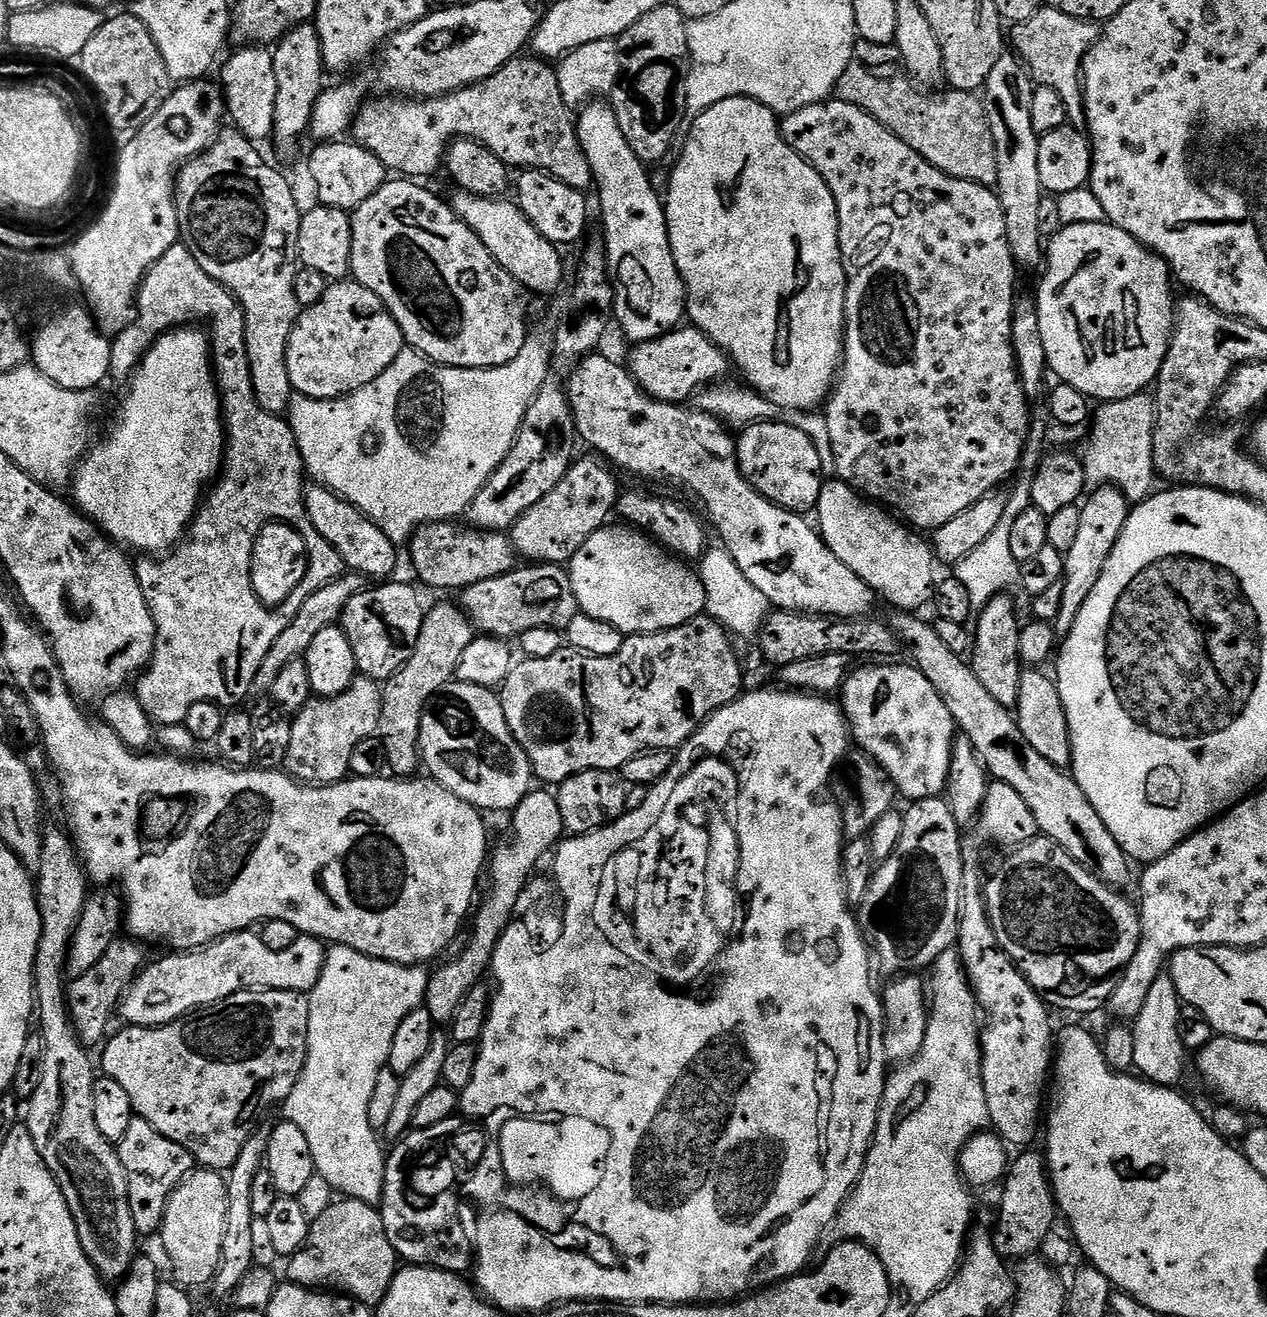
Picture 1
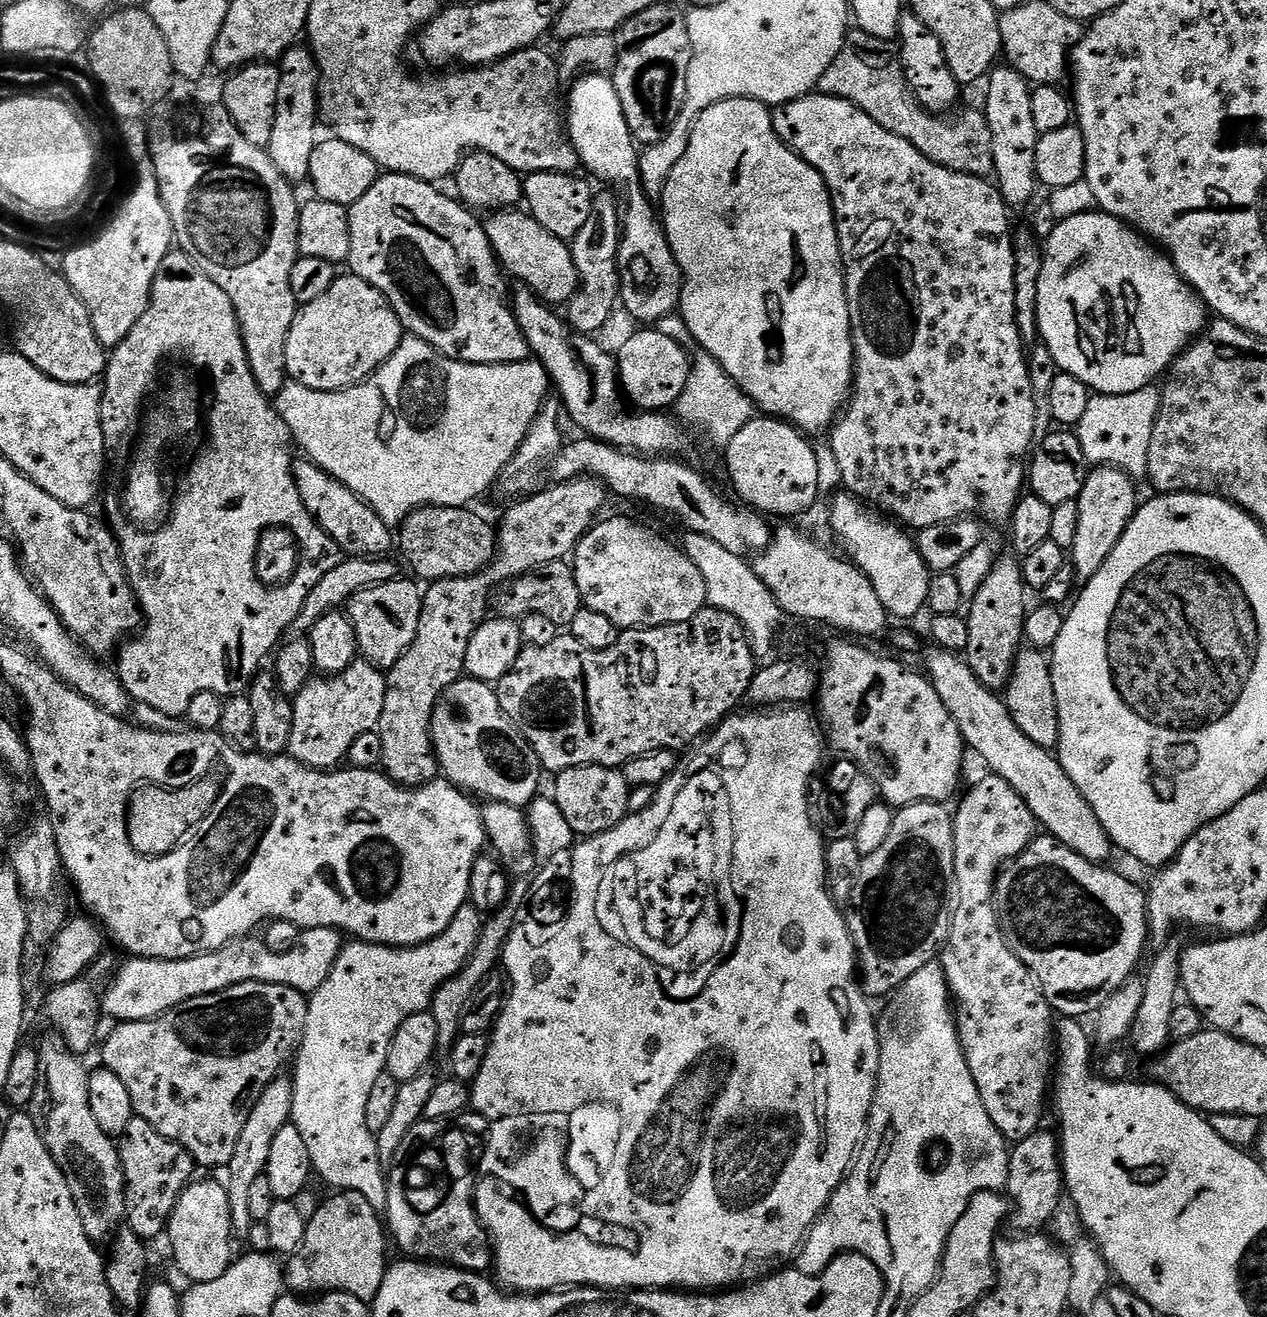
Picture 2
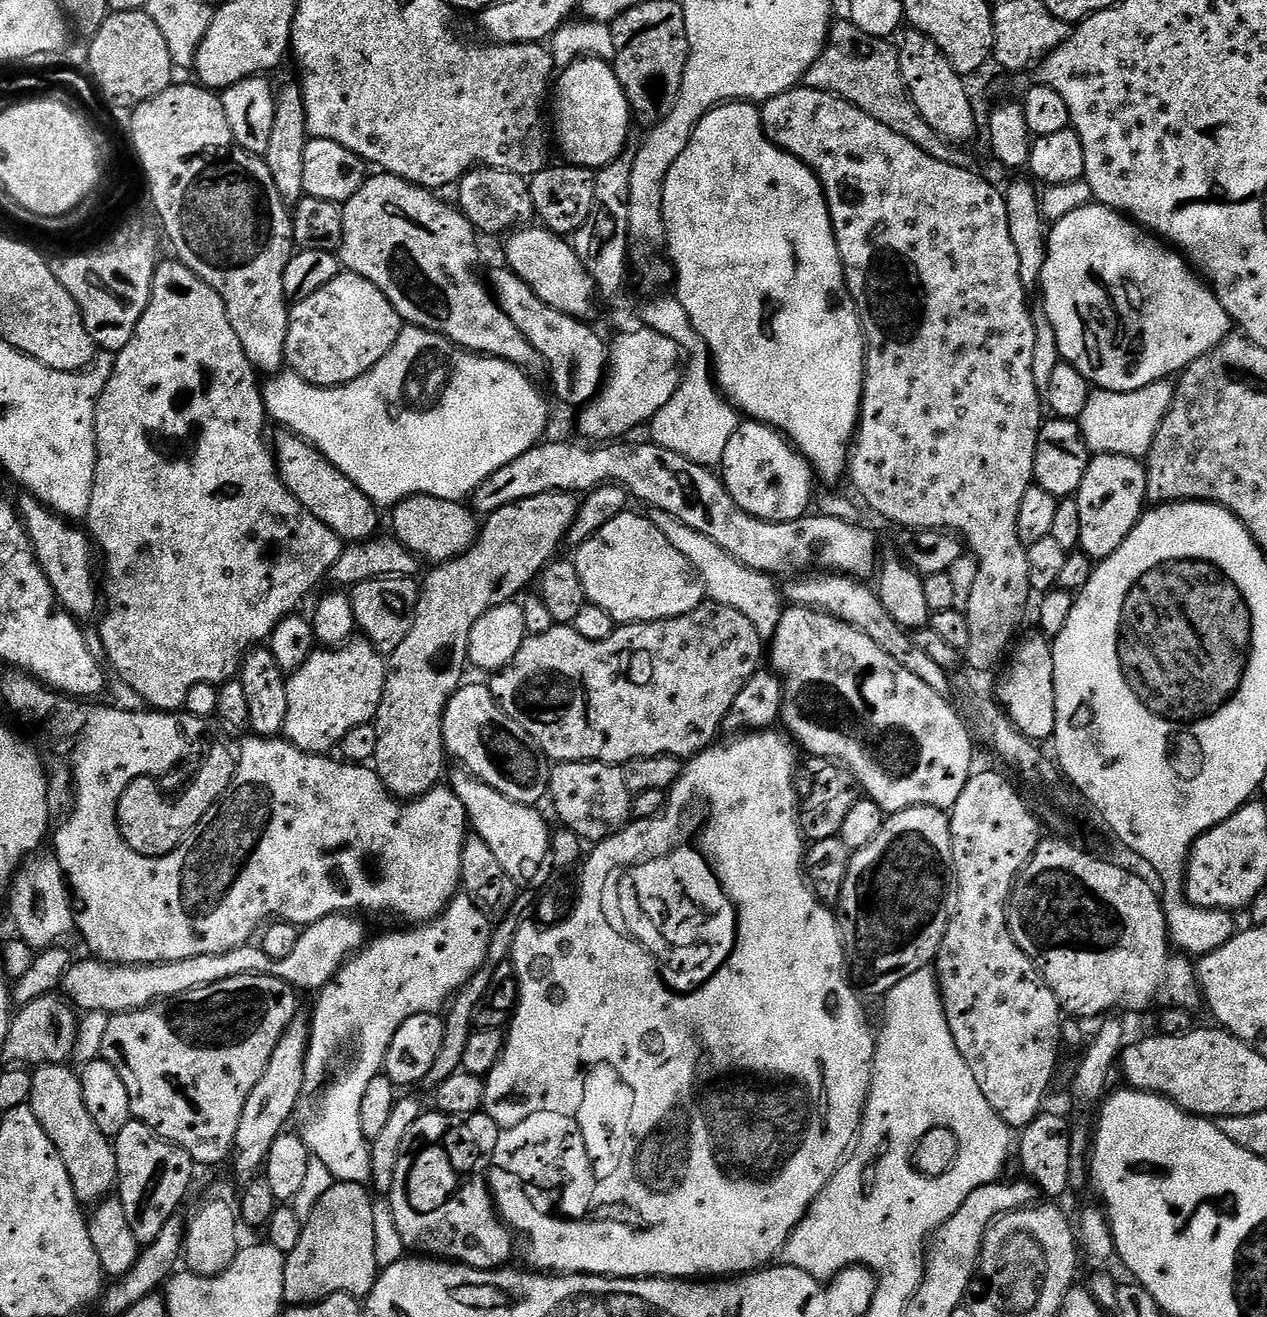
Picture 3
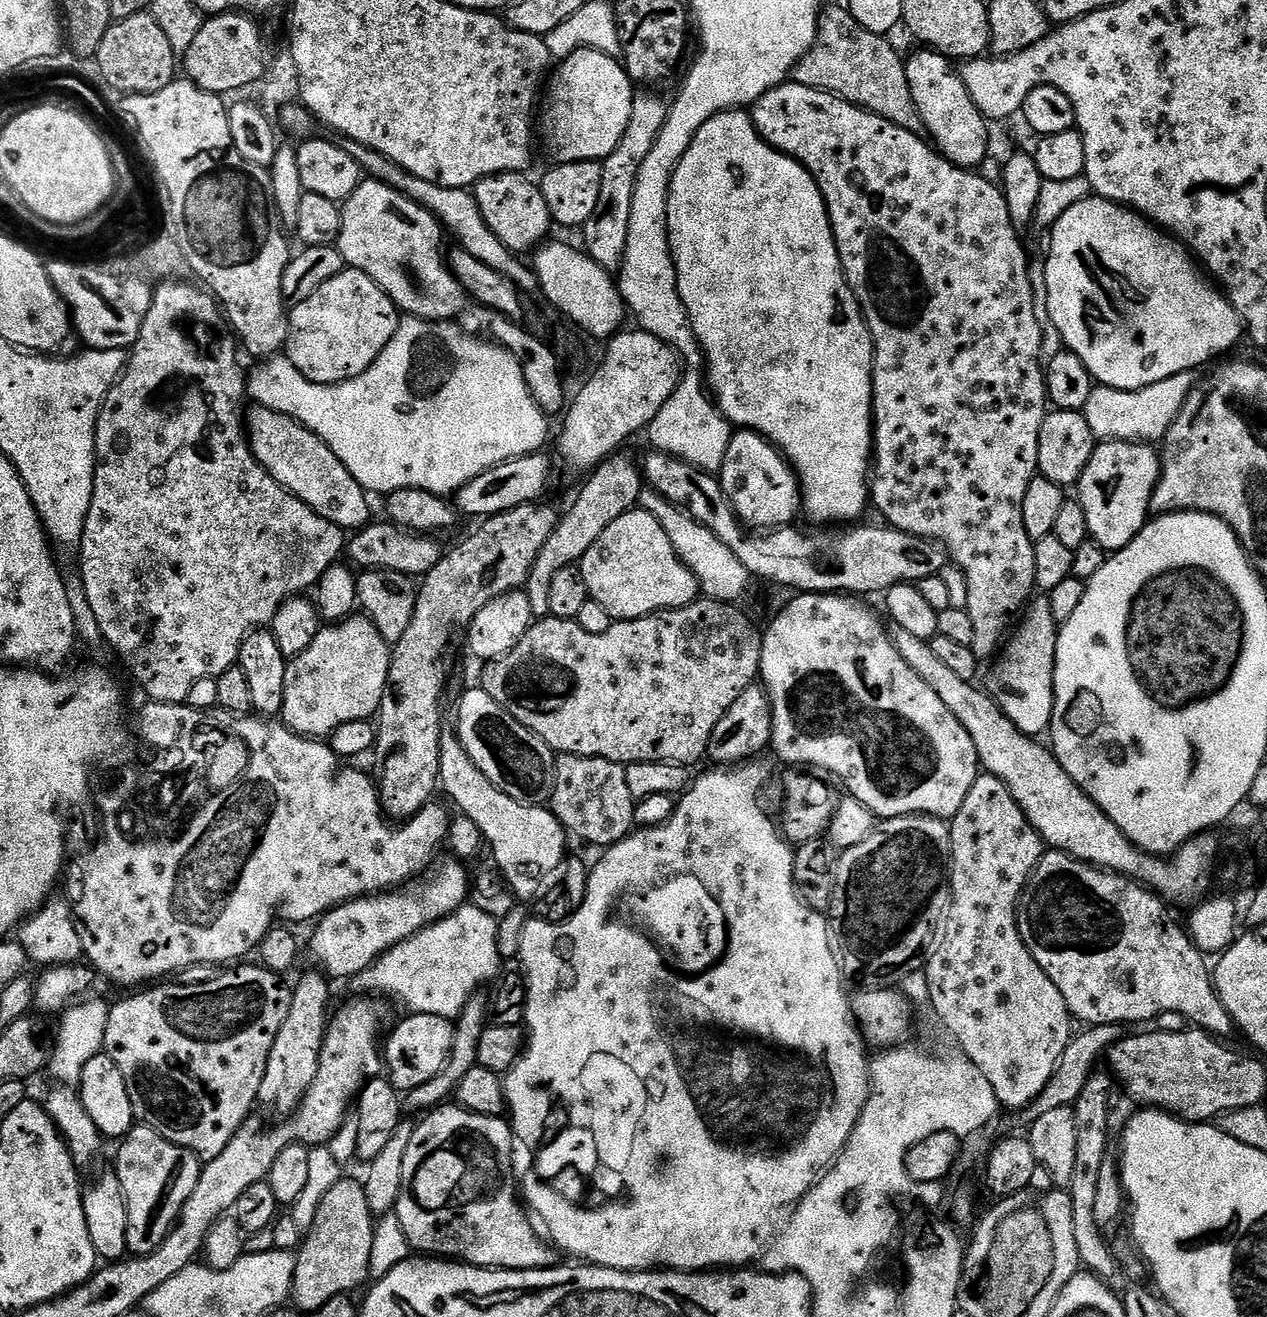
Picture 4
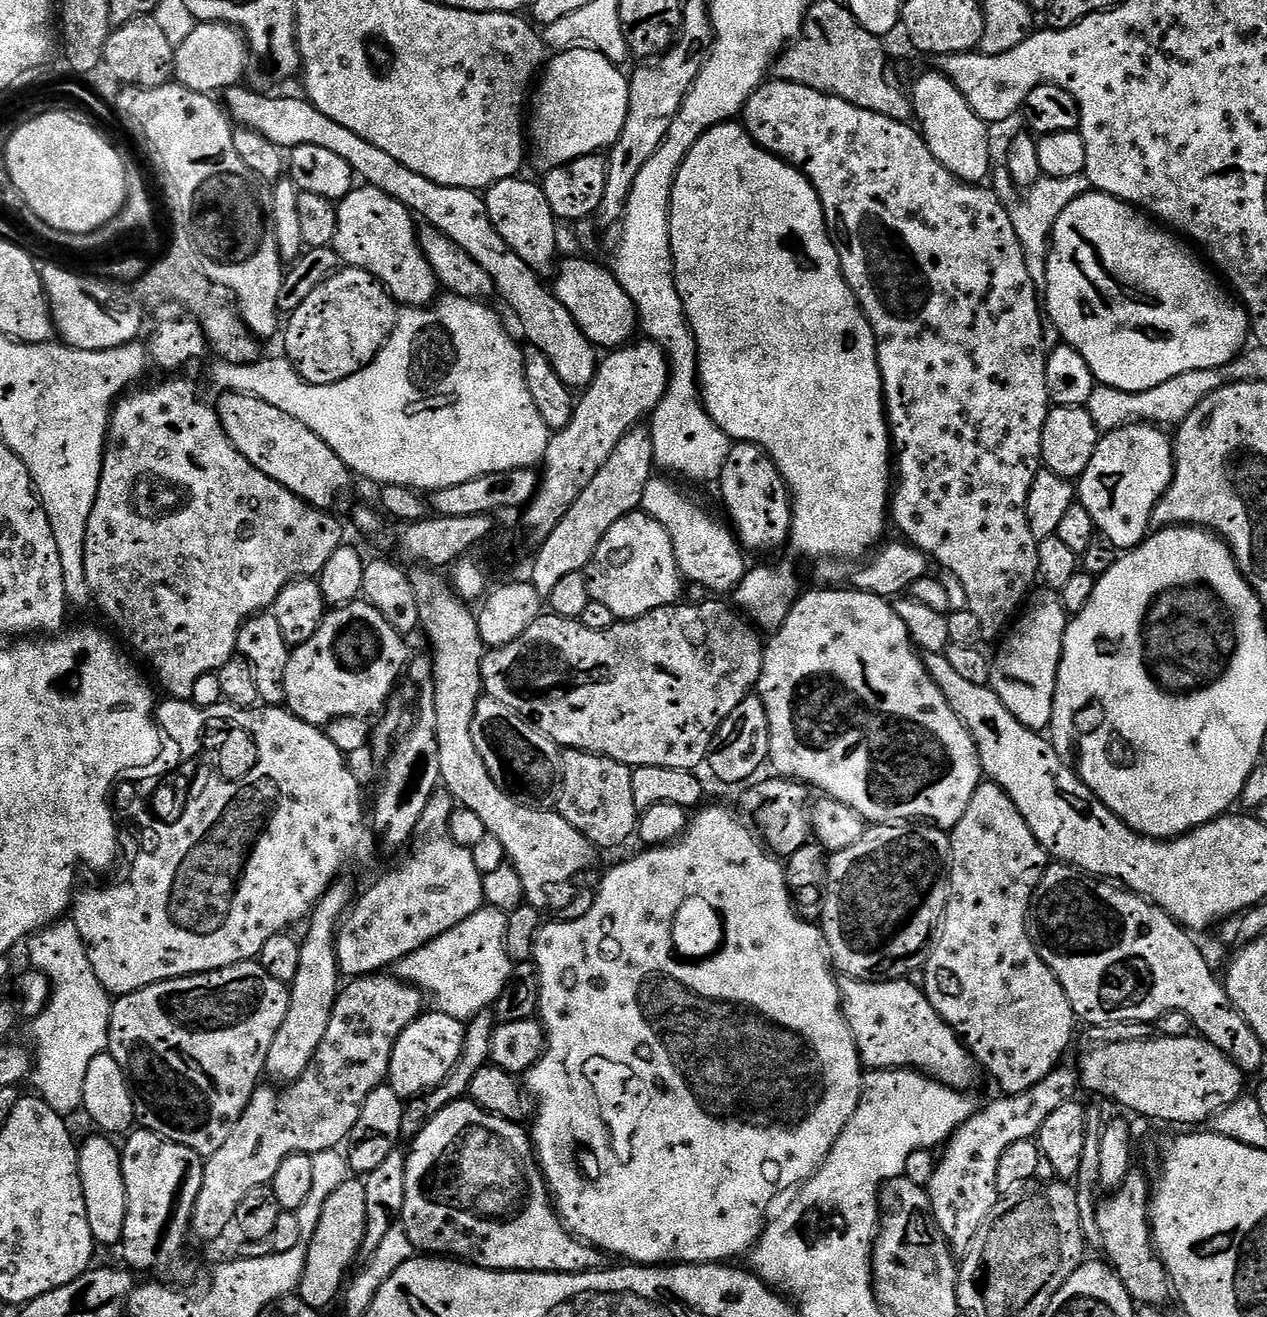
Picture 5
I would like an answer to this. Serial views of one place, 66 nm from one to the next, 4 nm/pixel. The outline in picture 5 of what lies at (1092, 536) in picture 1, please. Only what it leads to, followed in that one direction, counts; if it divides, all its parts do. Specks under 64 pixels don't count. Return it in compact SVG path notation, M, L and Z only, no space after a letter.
M1133 422L1105 431L1090 466L1078 478L1079 504L1090 510L1097 533L1117 550L1134 549L1146 539L1154 506L1168 493L1176 458L1173 437L1164 432L1151 422Z

